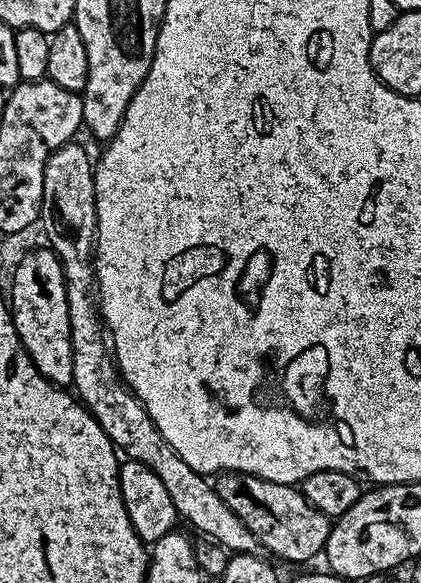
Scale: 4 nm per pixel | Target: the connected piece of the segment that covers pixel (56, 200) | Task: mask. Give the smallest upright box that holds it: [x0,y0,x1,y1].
[38,140,258,554]

